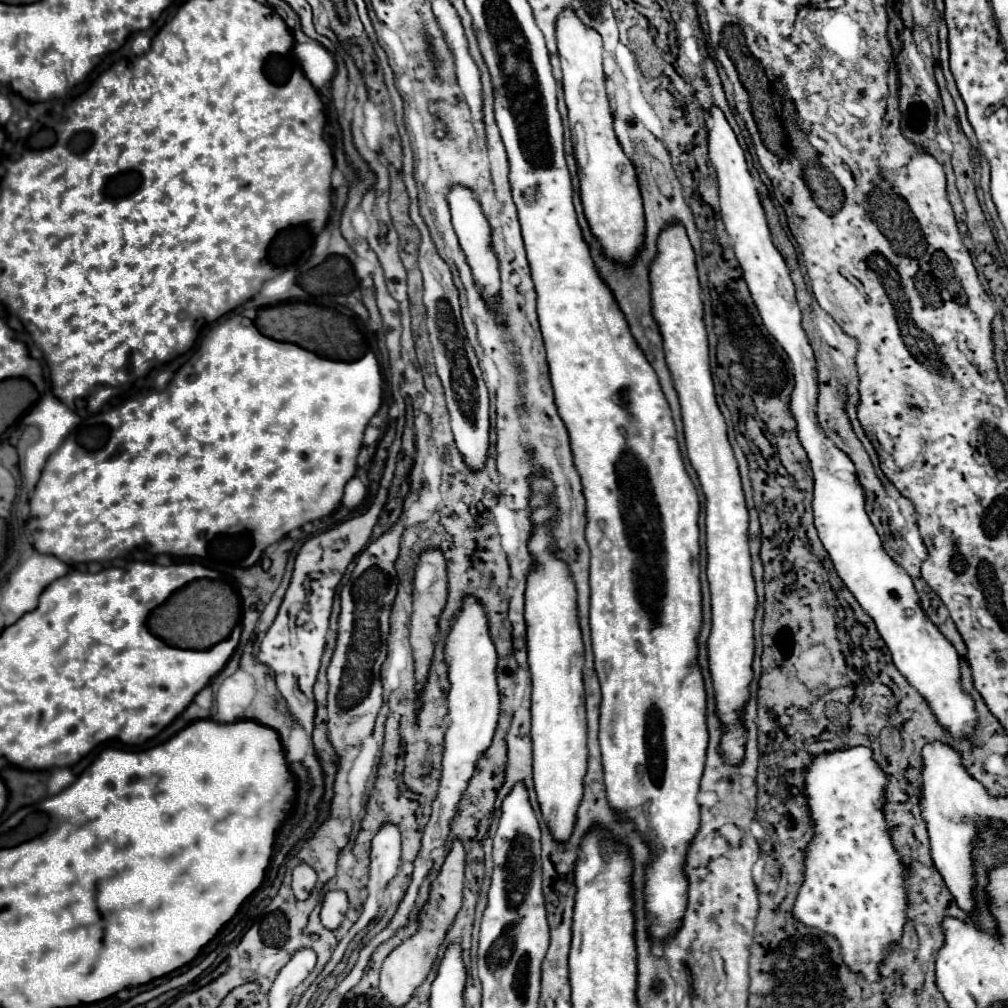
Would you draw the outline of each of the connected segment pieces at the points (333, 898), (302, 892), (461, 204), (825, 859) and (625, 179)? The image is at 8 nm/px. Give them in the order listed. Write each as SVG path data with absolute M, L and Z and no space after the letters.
M331 891L325 895L323 907L321 907L321 923L325 929L335 931L343 923L343 917L347 913L347 895L343 891Z
M301 863L301 865L297 865L293 869L293 883L291 883L291 887L293 887L293 893L295 893L295 897L299 901L305 901L311 895L315 883L317 883L317 873L309 865Z
M453 185L451 193L449 193L449 205L451 205L451 217L453 217L453 227L455 233L459 237L461 249L465 251L467 263L473 269L473 277L477 281L477 285L483 289L483 297L491 303L491 307L497 307L497 301L493 299L499 293L499 261L497 257L491 253L491 235L489 235L489 223L479 207L479 203L475 201L473 193L467 187L461 185Z
M853 747L853 749L841 749L841 751L833 751L833 753L821 753L821 757L813 757L811 765L805 771L805 795L807 795L807 805L813 817L813 837L805 847L805 879L803 885L799 887L797 899L795 899L795 907L793 907L793 915L797 921L801 921L807 927L815 927L821 929L823 933L831 935L833 939L839 941L841 947L841 955L845 965L849 967L849 971L863 975L867 981L879 981L881 973L879 973L879 965L887 959L891 947L895 943L901 941L903 937L903 925L907 923L907 891L905 891L905 879L907 879L907 865L903 865L901 853L897 853L897 849L893 847L891 841L891 827L885 821L883 815L883 807L885 807L884 788L887 784L885 771L879 767L879 763L873 759L873 751L869 747Z
M563 9L555 23L557 49L563 67L563 91L569 109L569 129L573 153L581 179L581 201L593 235L603 245L609 259L631 263L643 245L645 215L633 163L621 149L613 131L613 117L605 93L603 75L603 39L589 29L573 9Z

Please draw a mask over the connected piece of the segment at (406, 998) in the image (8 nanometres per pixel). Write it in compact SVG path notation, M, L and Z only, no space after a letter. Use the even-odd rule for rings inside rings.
M453 841L453 847L451 847L451 851L449 851L449 855L447 855L447 859L441 867L441 873L431 885L429 901L419 915L421 929L411 939L403 941L383 963L379 991L381 991L381 995L385 997L387 1003L397 1005L397 1007L409 1003L415 989L427 979L427 975L429 975L429 971L431 971L431 967L437 959L437 951L439 951L441 943L445 941L445 935L455 921L455 915L461 909L461 903L463 903L463 871L465 871L465 849L463 849L461 841Z

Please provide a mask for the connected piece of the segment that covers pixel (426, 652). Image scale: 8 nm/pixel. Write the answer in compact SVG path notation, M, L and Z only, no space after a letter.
M427 549L421 553L417 569L415 569L415 581L413 581L413 615L411 615L411 647L415 655L415 691L419 693L427 681L429 665L433 661L435 653L435 639L437 639L437 625L439 617L445 609L447 601L447 569L445 559L439 549Z

